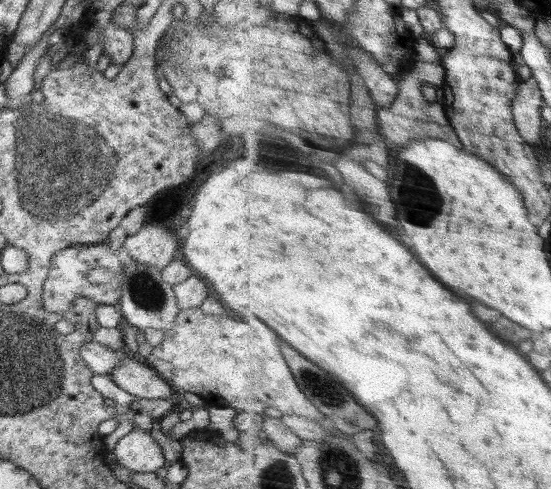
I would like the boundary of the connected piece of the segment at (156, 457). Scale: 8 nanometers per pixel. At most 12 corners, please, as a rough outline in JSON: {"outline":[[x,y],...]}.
{"outline":[[139,428],[109,450],[131,473],[157,473],[161,445]]}

